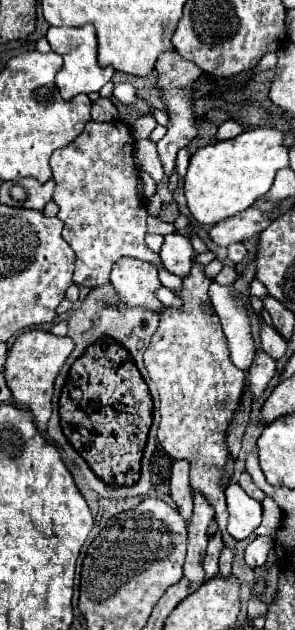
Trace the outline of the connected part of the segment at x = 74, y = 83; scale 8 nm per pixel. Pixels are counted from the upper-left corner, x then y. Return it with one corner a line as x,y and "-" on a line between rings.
93,25
85,27
49,27
47,41
55,53
63,57
63,67
57,73
57,87
65,101
73,99
79,93
99,93
105,83
111,81
115,69
113,67
99,67
97,65
97,37

